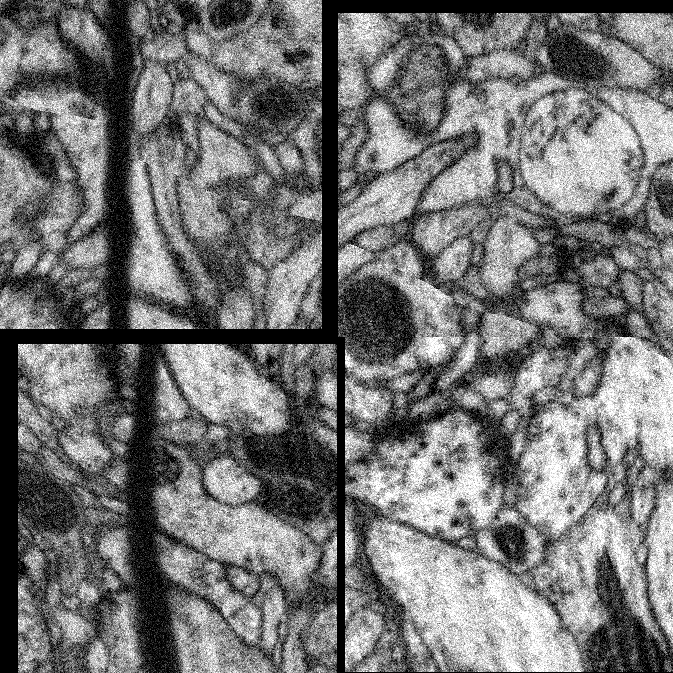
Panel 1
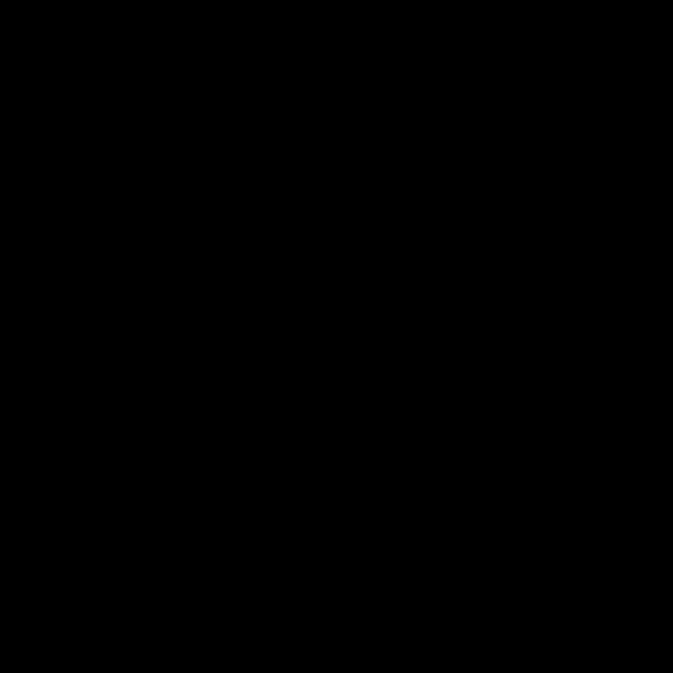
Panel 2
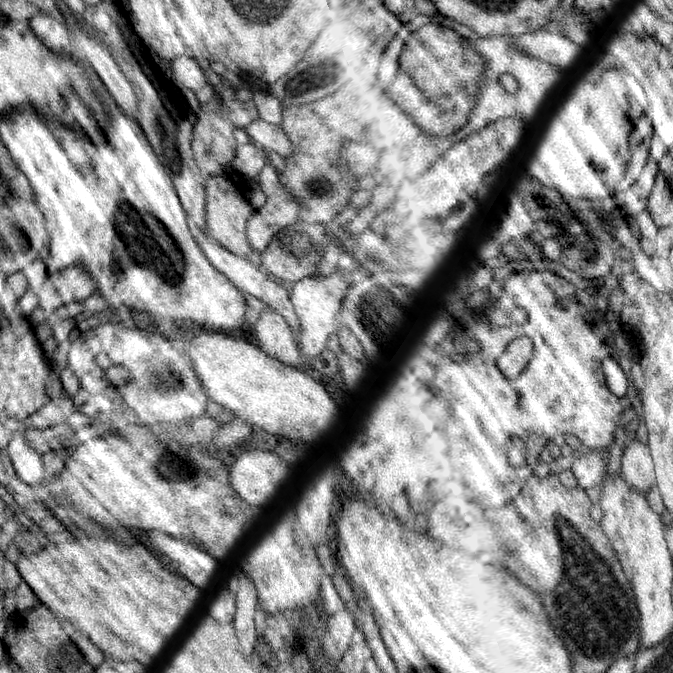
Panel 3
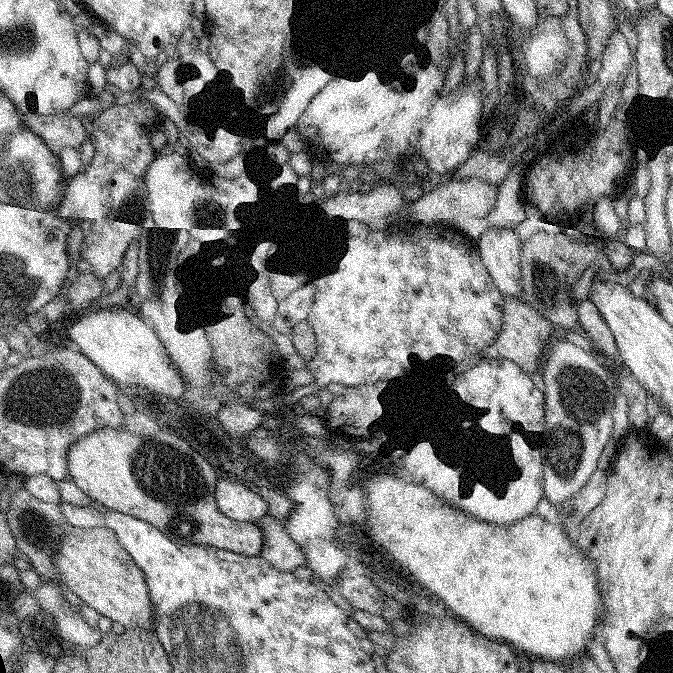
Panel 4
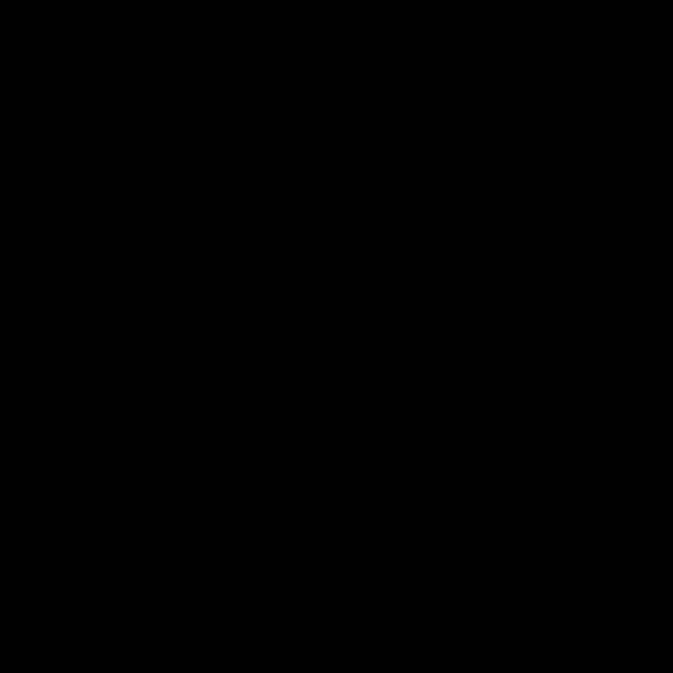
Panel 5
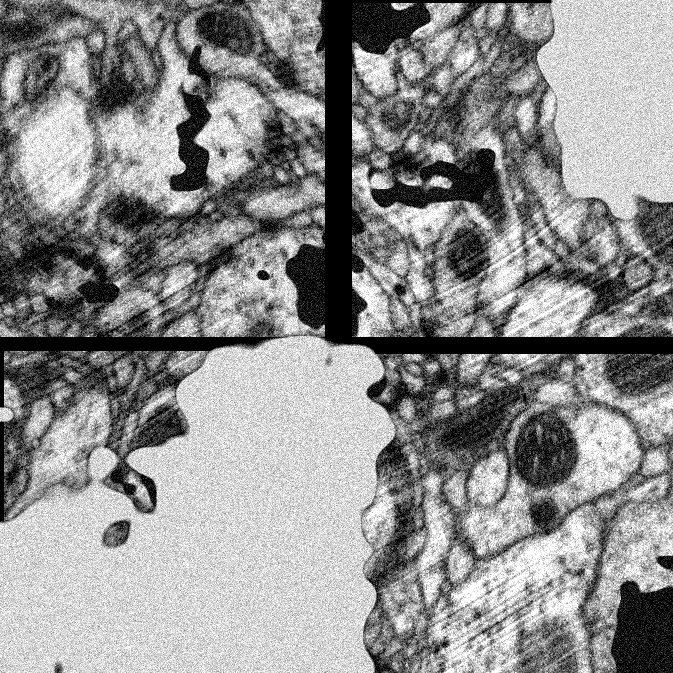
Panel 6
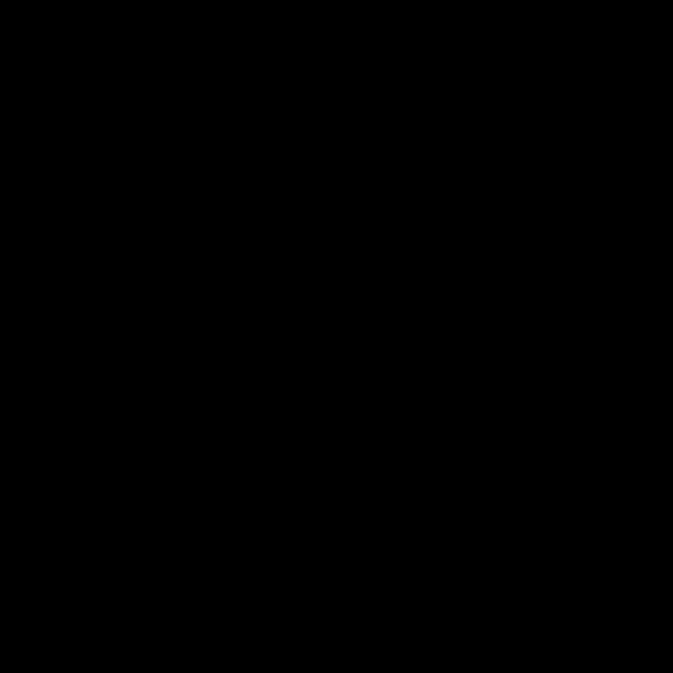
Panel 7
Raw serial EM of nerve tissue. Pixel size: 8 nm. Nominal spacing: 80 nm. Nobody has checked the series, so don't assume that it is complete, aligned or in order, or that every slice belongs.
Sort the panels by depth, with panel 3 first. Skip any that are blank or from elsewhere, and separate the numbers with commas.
3, 1, 6, 4

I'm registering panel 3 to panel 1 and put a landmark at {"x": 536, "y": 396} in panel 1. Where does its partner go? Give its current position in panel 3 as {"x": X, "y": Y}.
{"x": 464, "y": 360}

